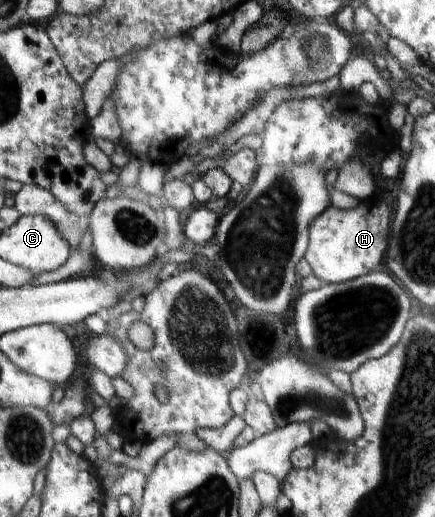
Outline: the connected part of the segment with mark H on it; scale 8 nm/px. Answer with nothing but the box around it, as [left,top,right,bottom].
[304,200,391,284]

